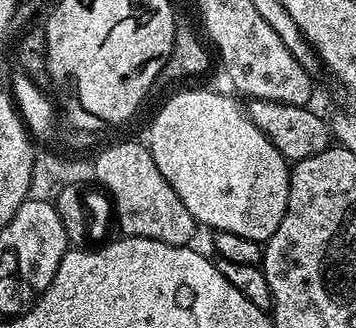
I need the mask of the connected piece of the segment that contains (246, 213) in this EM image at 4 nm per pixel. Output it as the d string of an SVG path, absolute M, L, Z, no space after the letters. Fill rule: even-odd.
M185 89L182 93L175 94L158 111L157 118L154 119L153 126L149 129L147 144L155 159L155 167L159 167L159 171L163 171L163 179L167 179L167 183L171 183L171 187L175 187L175 195L179 195L179 199L183 199L183 207L187 207L187 211L191 211L191 215L196 219L198 226L210 225L210 230L219 233L231 231L235 235L243 235L243 239L264 243L268 241L271 235L275 235L275 227L279 227L279 223L287 211L291 165L290 162L285 160L284 155L277 150L275 143L271 143L271 139L267 139L267 135L263 135L263 131L259 131L259 127L255 127L255 123L249 118L246 106L240 105L236 101L238 98L233 97L228 97L225 93L216 93L213 89Z

